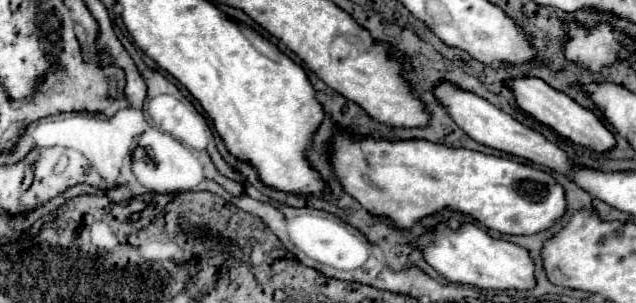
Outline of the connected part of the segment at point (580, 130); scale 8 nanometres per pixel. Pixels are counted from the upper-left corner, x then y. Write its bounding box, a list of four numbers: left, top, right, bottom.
[504,76,616,152]

